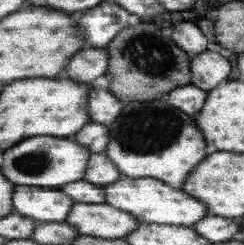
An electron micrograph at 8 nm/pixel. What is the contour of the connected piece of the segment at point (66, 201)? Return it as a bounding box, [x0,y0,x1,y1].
[16,186,72,222]

